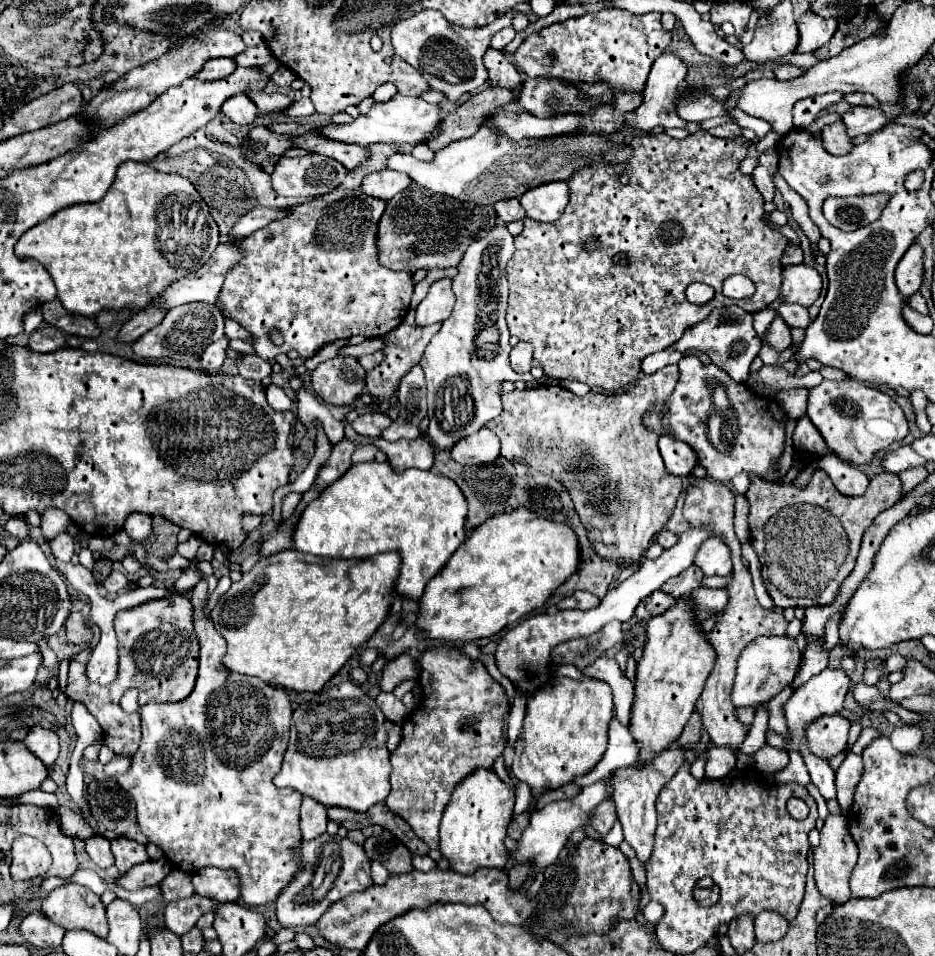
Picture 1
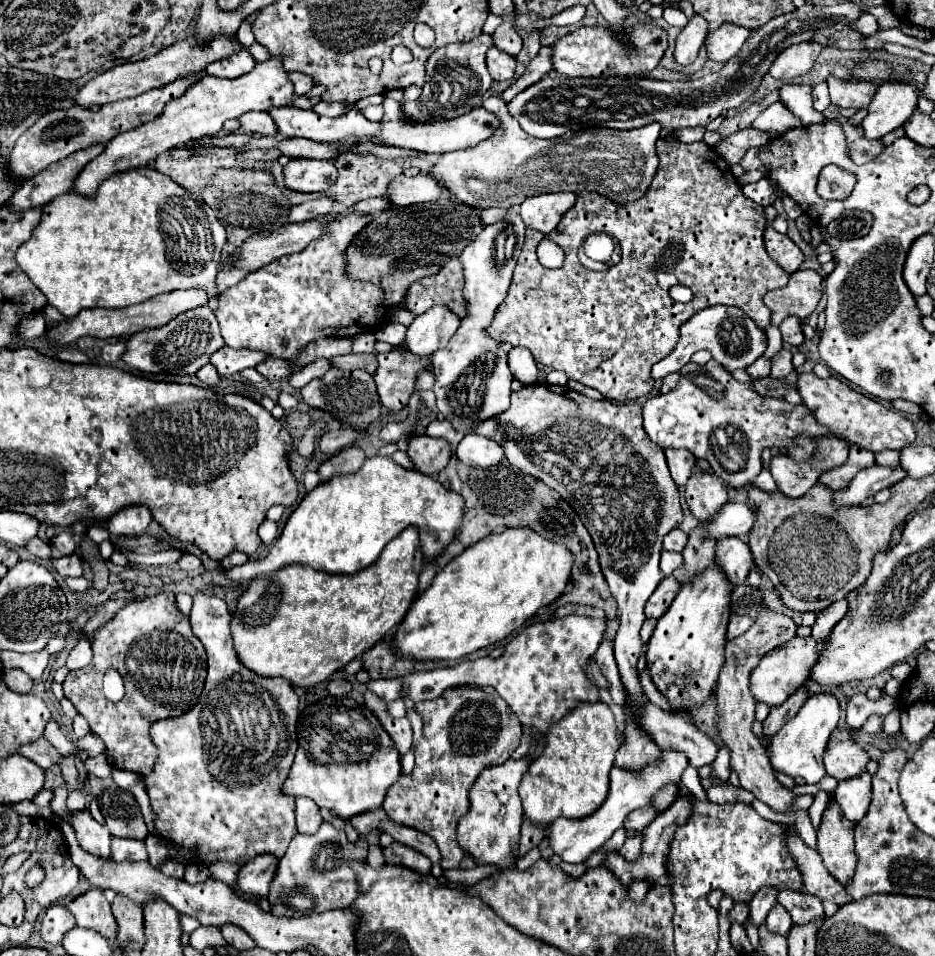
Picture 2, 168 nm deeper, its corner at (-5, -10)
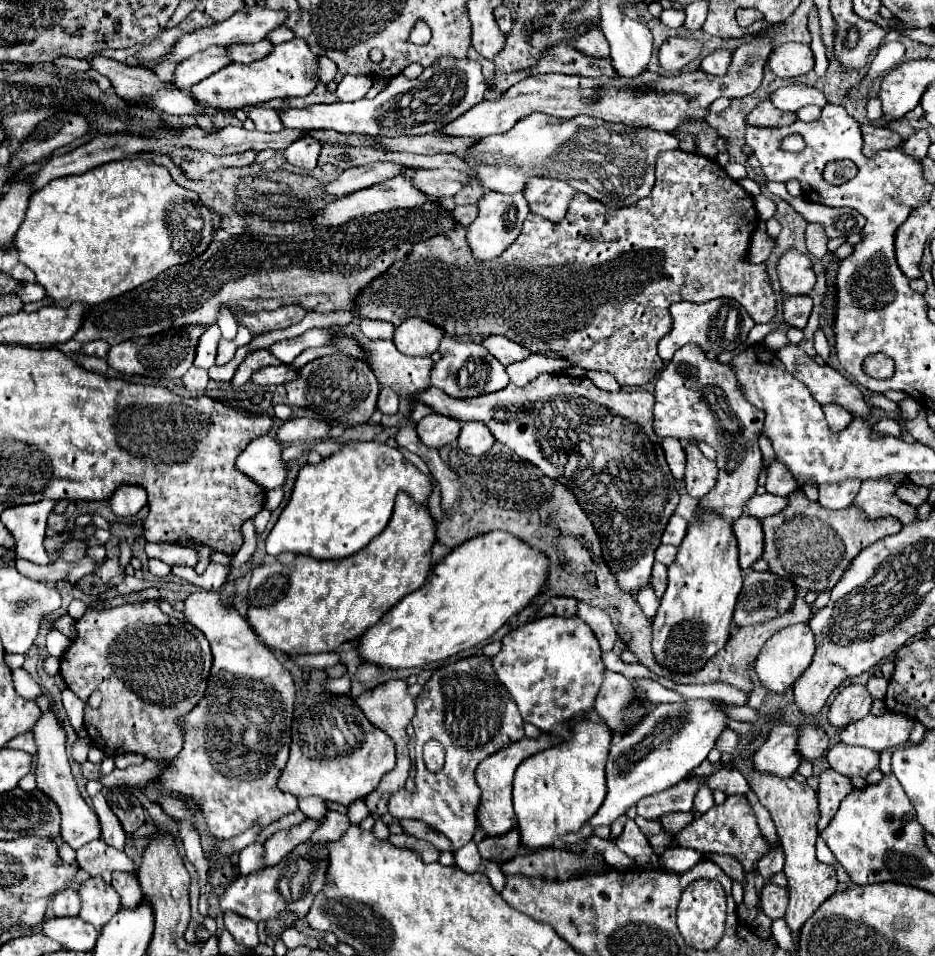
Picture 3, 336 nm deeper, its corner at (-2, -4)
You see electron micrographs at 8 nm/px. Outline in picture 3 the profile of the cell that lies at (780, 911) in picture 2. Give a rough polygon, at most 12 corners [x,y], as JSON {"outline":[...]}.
{"outline":[[767,882],[761,892],[763,912],[783,918],[789,902],[785,888]]}

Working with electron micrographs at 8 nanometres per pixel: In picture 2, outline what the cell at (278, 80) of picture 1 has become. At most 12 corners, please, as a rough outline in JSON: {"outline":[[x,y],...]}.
{"outline":[[292,72],[296,94],[308,94],[316,82],[308,74]]}

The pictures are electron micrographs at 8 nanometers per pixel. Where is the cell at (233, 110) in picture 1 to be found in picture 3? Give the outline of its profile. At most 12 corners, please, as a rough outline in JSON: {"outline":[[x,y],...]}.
{"outline":[[253,106],[247,116],[261,132],[279,132],[277,110]]}

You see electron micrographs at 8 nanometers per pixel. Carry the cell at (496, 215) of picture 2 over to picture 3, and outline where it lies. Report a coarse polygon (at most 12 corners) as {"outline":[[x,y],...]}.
{"outline":[[477,204],[457,206],[453,218],[461,226],[469,226],[477,216]]}

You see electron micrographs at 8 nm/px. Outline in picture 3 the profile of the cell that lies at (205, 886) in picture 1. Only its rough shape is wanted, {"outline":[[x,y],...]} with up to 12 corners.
{"outline":[[305,820],[265,842],[263,864],[275,866],[319,826]]}

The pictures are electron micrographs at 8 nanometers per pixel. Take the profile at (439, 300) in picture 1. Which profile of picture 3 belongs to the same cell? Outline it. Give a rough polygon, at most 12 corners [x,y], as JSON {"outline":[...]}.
{"outline":[[411,318],[393,344],[405,356],[437,352],[441,328]]}

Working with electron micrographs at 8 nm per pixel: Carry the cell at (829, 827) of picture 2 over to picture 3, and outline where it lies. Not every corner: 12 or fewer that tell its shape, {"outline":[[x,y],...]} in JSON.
{"outline":[[835,770],[819,776],[819,824],[831,822],[841,800],[853,790]]}

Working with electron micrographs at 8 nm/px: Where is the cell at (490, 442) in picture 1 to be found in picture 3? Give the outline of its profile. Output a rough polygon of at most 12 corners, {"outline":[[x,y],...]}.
{"outline":[[463,424],[457,442],[465,454],[483,456],[495,444],[485,424]]}

